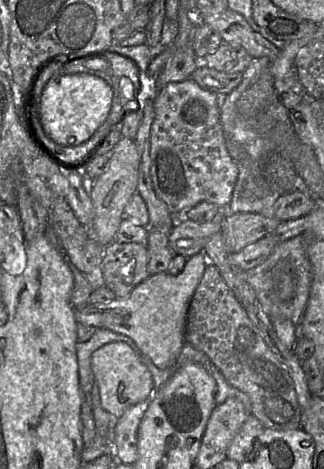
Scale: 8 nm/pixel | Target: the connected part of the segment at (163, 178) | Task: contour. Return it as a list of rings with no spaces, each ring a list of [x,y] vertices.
[[[187,79],[178,83],[168,83],[167,85],[162,86],[157,94],[154,100],[154,109],[155,118],[151,125],[150,133],[150,175],[152,186],[157,197],[166,204],[172,215],[182,216],[184,211],[200,202],[213,203],[219,209],[227,208],[232,200],[233,191],[239,176],[239,165],[233,160],[226,148],[224,131],[221,124],[220,109],[218,105],[218,94],[203,89],[192,79]]]

